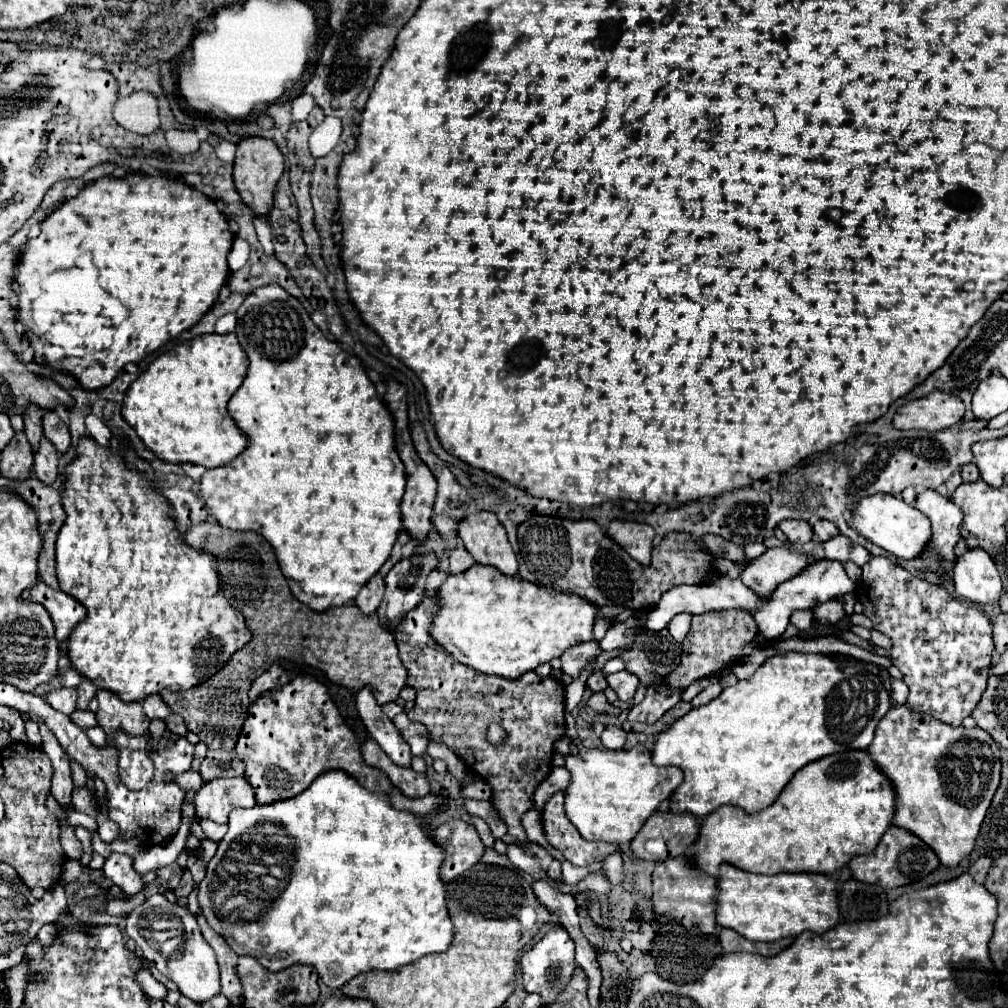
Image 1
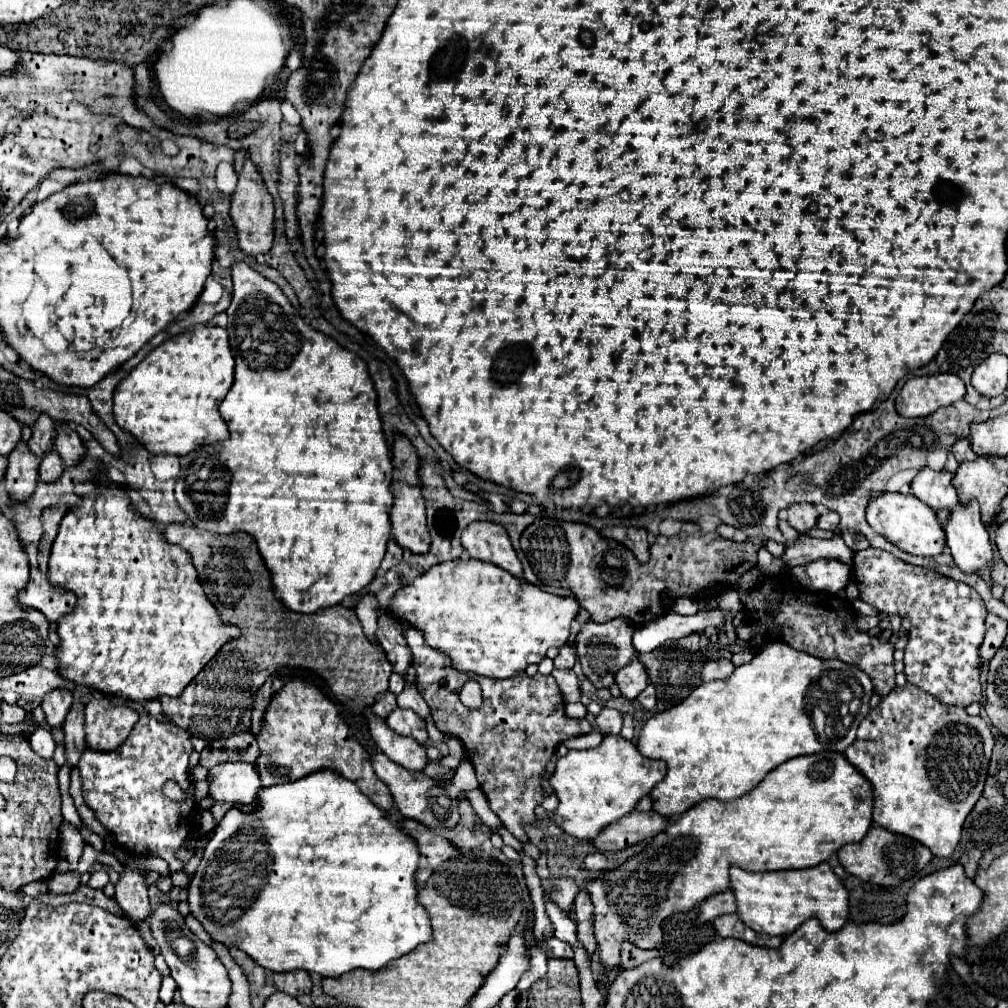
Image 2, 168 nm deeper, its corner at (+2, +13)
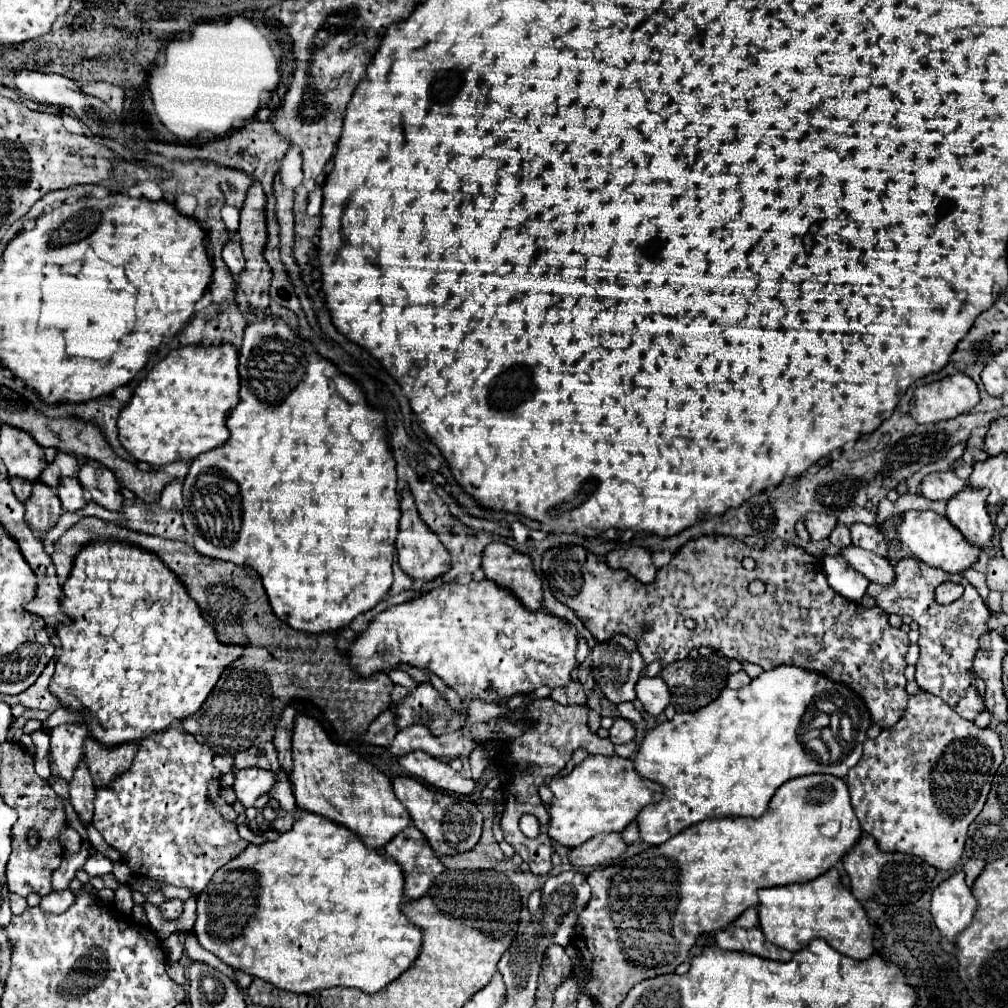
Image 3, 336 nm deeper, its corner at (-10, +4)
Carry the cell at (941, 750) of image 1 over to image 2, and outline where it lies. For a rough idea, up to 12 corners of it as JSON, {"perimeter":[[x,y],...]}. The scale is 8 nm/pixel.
{"perimeter":[[906,683],[844,757],[874,825],[950,857],[982,795],[982,717]]}

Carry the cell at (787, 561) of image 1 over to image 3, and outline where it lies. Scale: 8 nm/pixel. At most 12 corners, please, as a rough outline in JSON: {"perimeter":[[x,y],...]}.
{"perimeter":[[850,546],[844,558],[870,582],[890,584],[892,564],[874,552]]}

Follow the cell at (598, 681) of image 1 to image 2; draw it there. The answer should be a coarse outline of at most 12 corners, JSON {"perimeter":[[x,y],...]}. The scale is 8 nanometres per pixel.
{"perimeter":[[624,617],[588,621],[576,655],[596,689],[638,655]]}

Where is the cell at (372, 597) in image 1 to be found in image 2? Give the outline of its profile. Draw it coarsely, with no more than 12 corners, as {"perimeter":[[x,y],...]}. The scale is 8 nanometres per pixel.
{"perimeter":[[366,595],[356,605],[364,635],[378,645],[376,597]]}

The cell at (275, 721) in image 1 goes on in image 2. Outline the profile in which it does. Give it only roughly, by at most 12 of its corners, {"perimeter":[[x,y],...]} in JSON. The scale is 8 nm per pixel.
{"perimeter":[[288,681],[256,741],[264,787],[330,769],[392,809],[370,755],[318,687]]}

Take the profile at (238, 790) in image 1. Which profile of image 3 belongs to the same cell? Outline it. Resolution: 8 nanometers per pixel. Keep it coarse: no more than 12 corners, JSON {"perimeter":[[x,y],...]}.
{"perimeter":[[246,768],[236,774],[236,798],[248,808],[274,784],[272,772]]}

